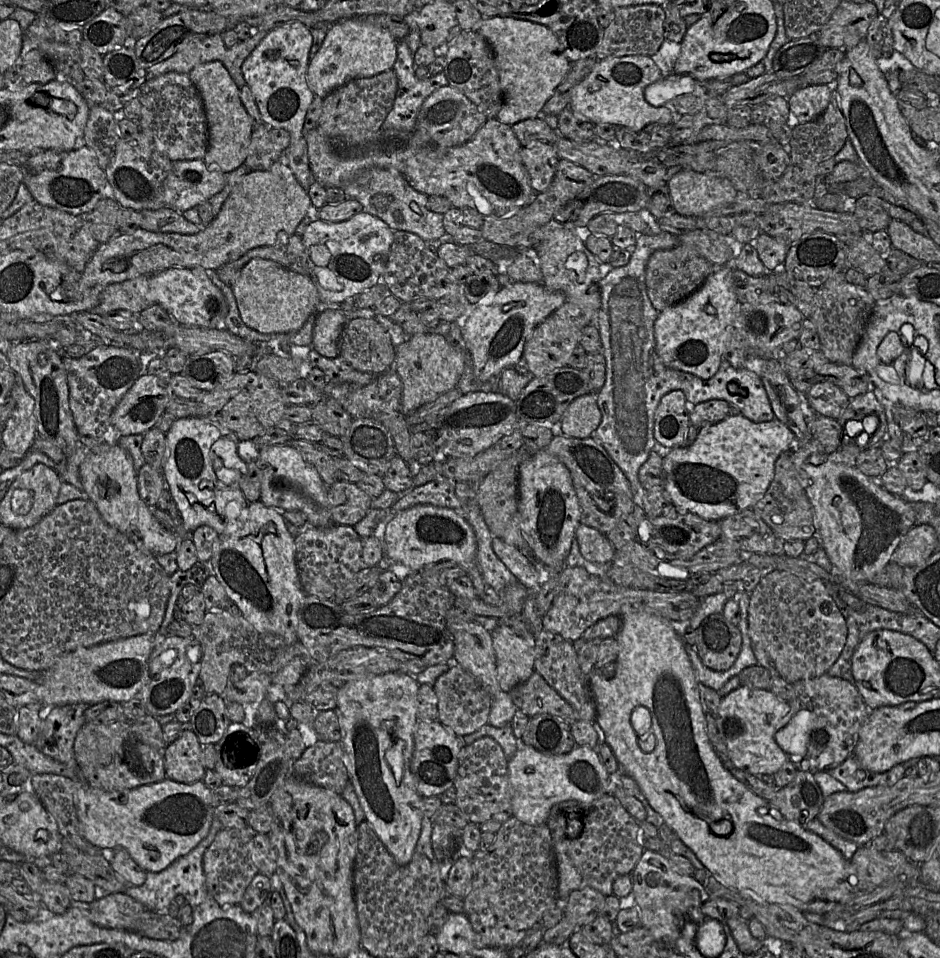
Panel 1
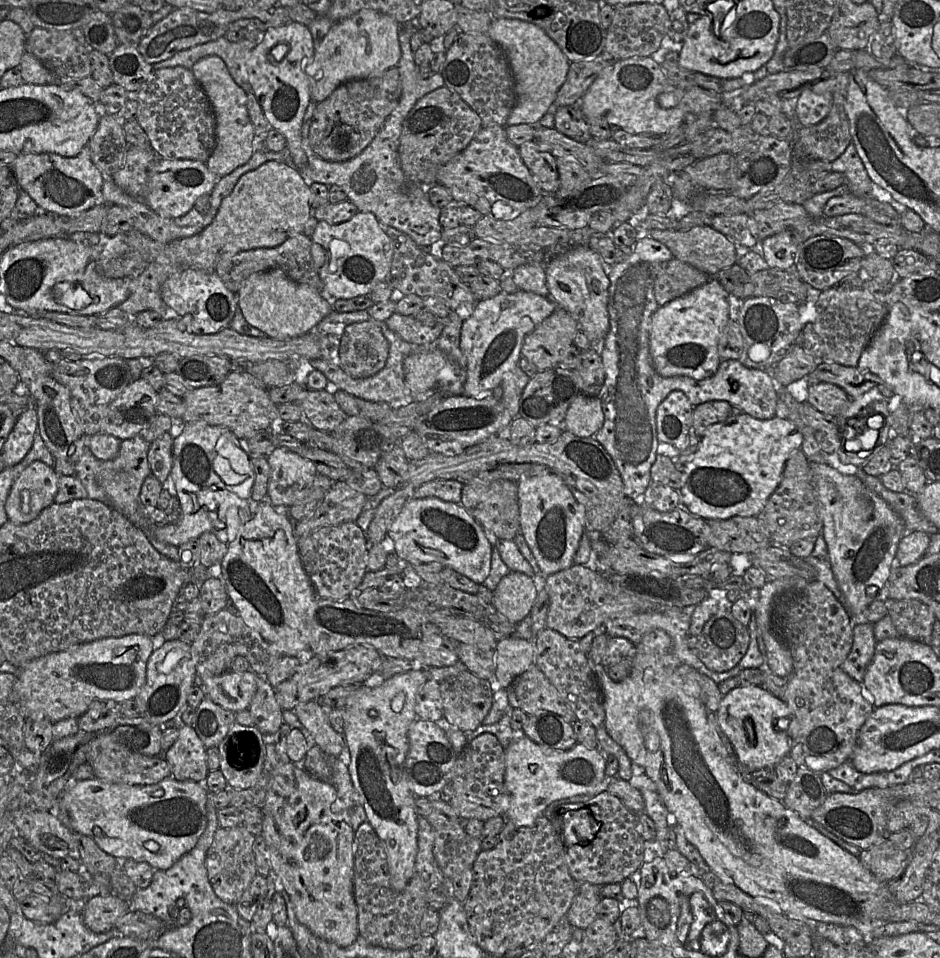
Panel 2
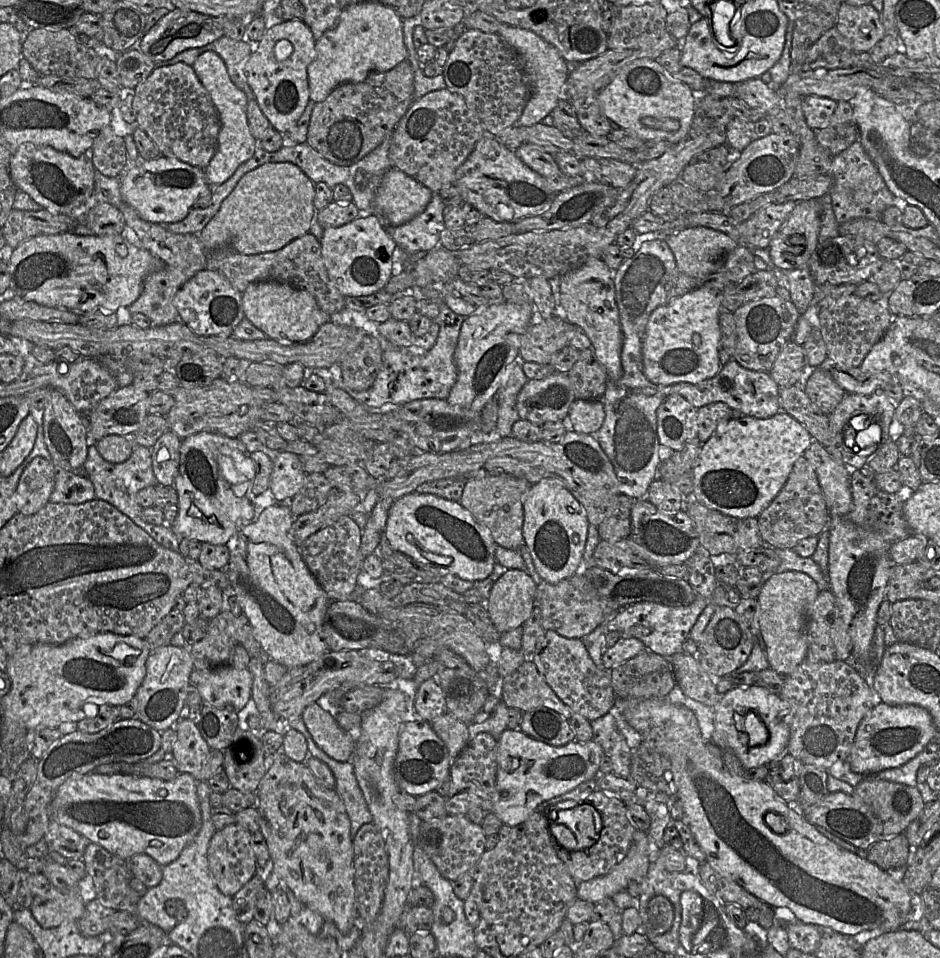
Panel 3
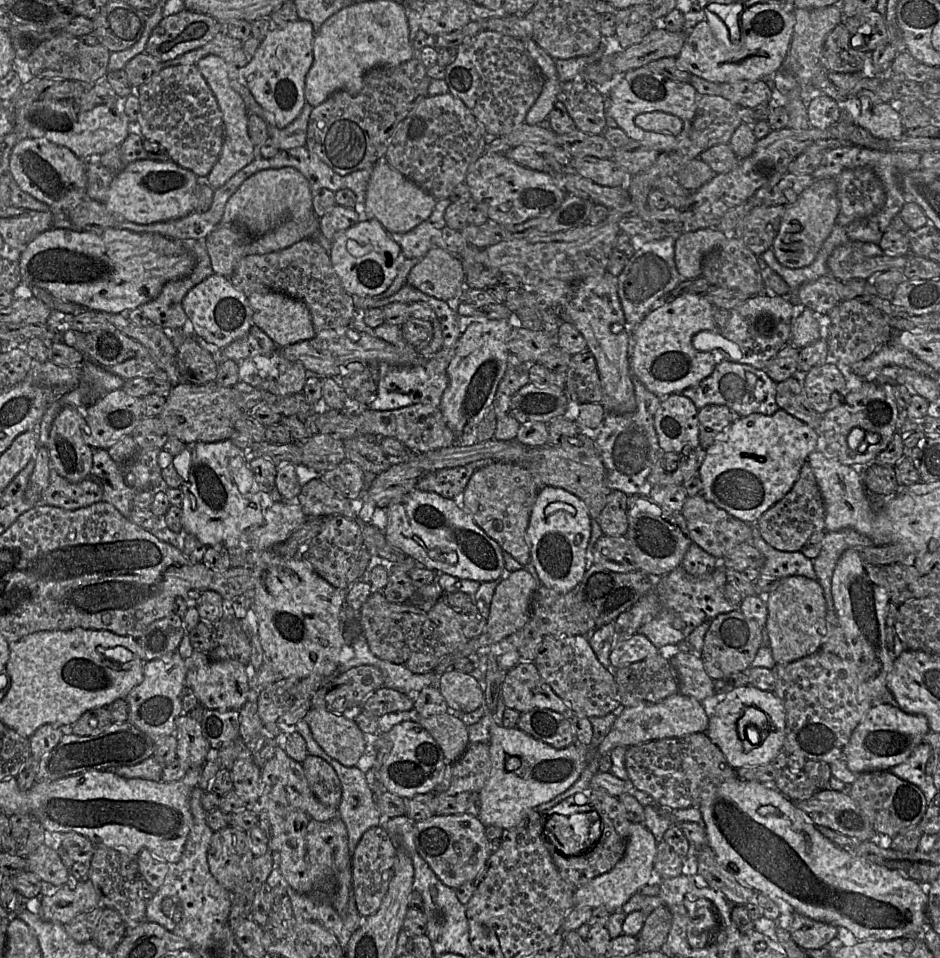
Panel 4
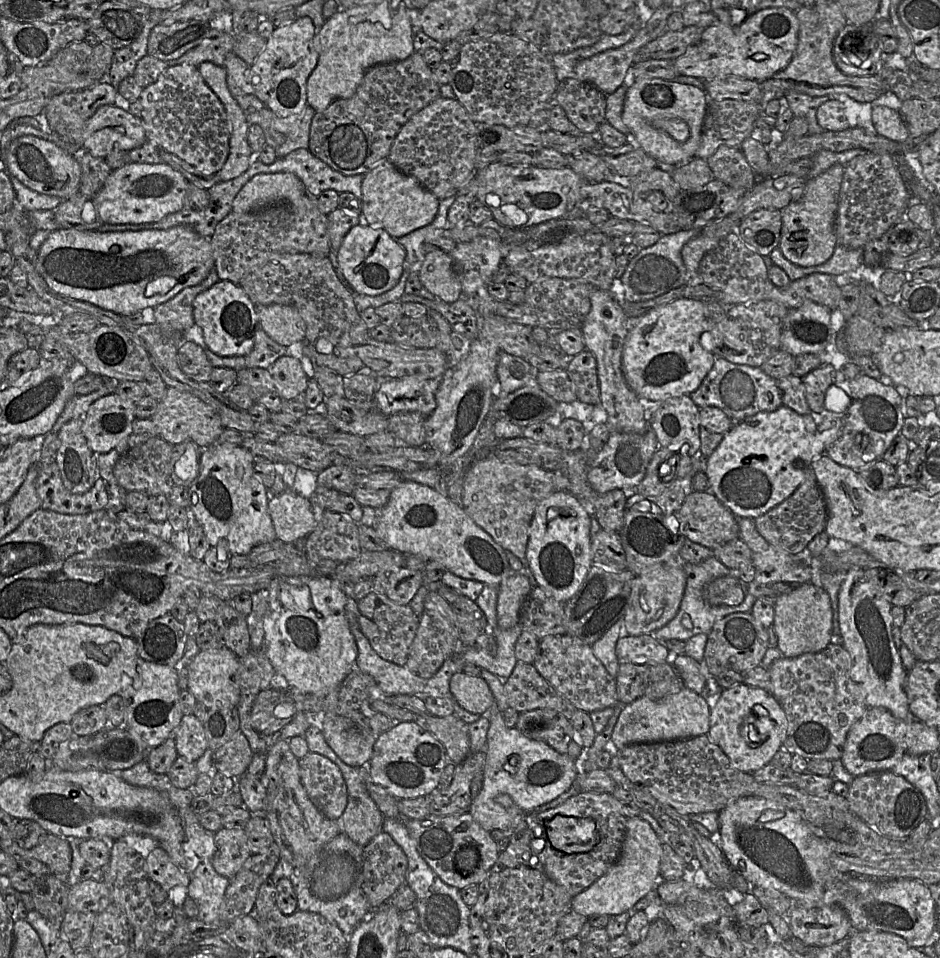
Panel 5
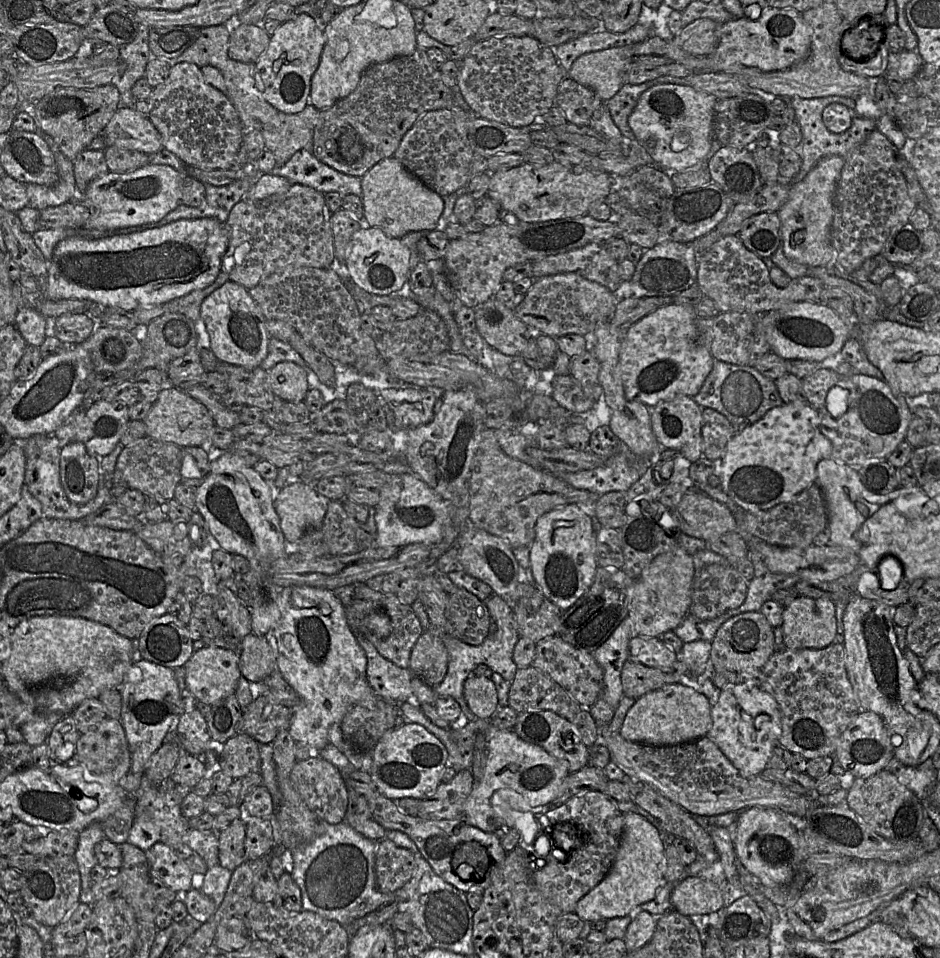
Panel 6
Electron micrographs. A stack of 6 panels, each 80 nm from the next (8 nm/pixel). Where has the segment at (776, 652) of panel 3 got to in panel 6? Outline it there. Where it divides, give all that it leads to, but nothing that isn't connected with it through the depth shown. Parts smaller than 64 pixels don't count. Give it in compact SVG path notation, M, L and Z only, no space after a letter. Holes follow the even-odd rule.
M797 597L784 608L781 629L786 649L824 649L837 635L835 604L828 598Z

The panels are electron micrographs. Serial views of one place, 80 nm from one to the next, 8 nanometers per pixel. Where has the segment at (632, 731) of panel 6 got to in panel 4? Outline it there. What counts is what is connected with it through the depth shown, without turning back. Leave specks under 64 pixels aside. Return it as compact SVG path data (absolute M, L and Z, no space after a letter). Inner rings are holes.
M681 693L657 703L641 702L635 706L622 707L611 731L598 746L599 754L604 756L619 746L627 748L653 740L704 733L707 731L709 720L701 702Z

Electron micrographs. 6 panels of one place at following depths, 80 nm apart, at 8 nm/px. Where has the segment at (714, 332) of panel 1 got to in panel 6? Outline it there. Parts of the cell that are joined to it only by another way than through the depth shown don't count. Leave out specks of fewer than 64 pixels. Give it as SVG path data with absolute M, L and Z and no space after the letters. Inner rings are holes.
M670 303L633 324L620 353L620 376L627 400L654 407L678 394L694 397L711 372L714 358L700 343L694 305Z

